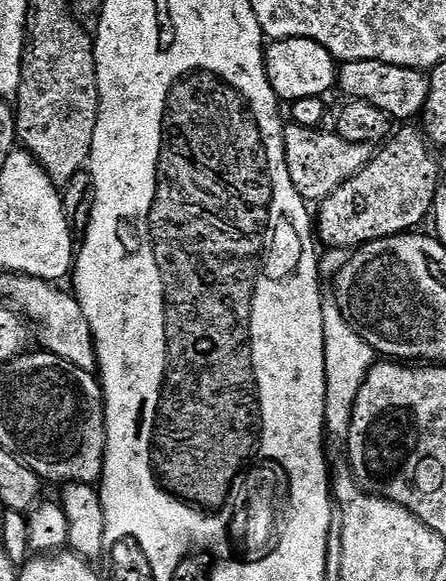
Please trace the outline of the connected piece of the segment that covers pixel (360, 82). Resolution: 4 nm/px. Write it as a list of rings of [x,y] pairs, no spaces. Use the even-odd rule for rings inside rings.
[[[345,61],[339,65],[339,80],[337,82],[338,92],[344,93],[344,98],[353,101],[364,101],[373,103],[373,107],[381,107],[391,116],[392,122],[407,123],[418,118],[423,112],[425,103],[429,99],[429,76],[422,69],[410,69],[409,67],[397,67],[380,61]]]

